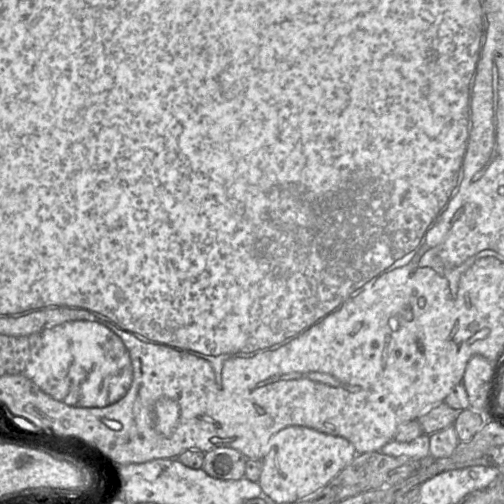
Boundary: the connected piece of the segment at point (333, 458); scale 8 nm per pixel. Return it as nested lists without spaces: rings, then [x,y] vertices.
[[[288,426],[274,434],[262,459],[262,471],[257,481],[272,503],[294,503],[326,486],[357,455],[347,439],[329,435],[307,426]]]

